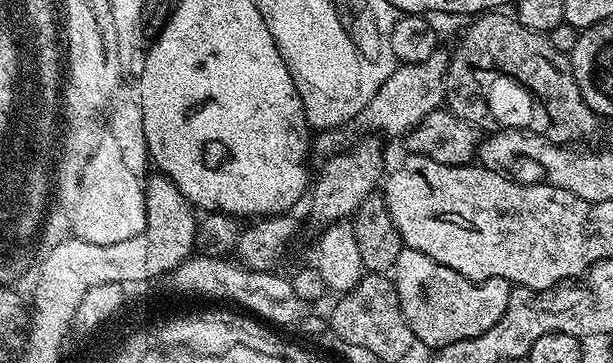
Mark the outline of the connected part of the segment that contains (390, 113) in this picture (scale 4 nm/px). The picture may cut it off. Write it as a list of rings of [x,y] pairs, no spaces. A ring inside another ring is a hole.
[[[438,51],[430,55],[427,59],[423,59],[423,63],[415,63],[414,65],[398,64],[397,68],[383,83],[383,87],[379,87],[379,91],[367,103],[367,107],[362,109],[359,114],[359,121],[366,125],[366,130],[377,131],[373,129],[382,129],[389,137],[404,138],[405,134],[411,132],[416,125],[425,118],[431,111],[442,108],[443,102],[446,100],[445,91],[445,72],[449,69],[450,54],[444,51]]]

